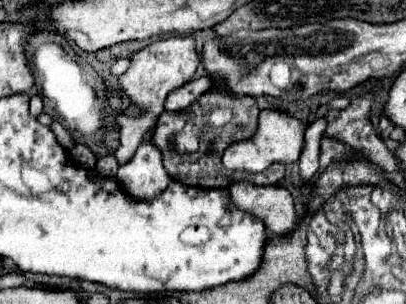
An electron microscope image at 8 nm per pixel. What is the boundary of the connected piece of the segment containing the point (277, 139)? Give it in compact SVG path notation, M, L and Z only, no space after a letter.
M341 95L331 103L319 107L315 111L313 119L309 119L309 121L301 121L301 119L289 117L289 115L285 115L281 111L275 111L275 109L263 109L259 113L259 125L257 125L257 131L253 133L253 137L247 139L247 141L229 145L229 149L223 155L223 165L227 169L243 169L243 171L259 173L259 171L267 169L273 163L297 163L301 153L303 153L303 147L305 147L305 129L309 127L309 123L319 119L329 109L345 109L349 103L349 98Z

